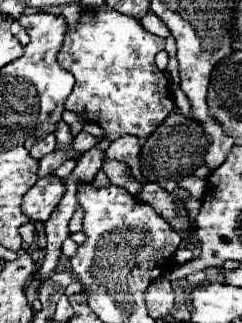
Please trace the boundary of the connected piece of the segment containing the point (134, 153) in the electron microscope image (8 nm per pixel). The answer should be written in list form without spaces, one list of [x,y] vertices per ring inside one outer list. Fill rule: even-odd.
[[[125,135],[113,141],[111,147],[105,151],[105,157],[127,163],[135,177],[141,173],[141,143],[133,135]]]

